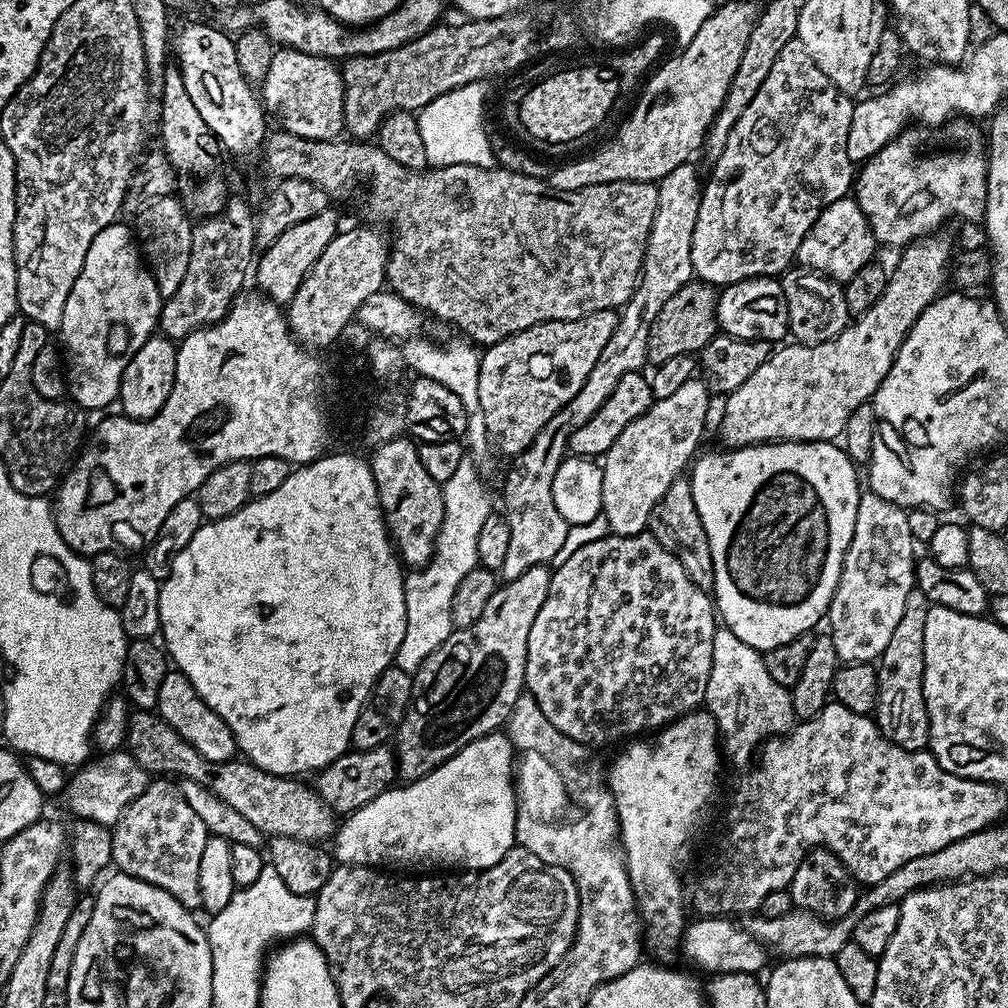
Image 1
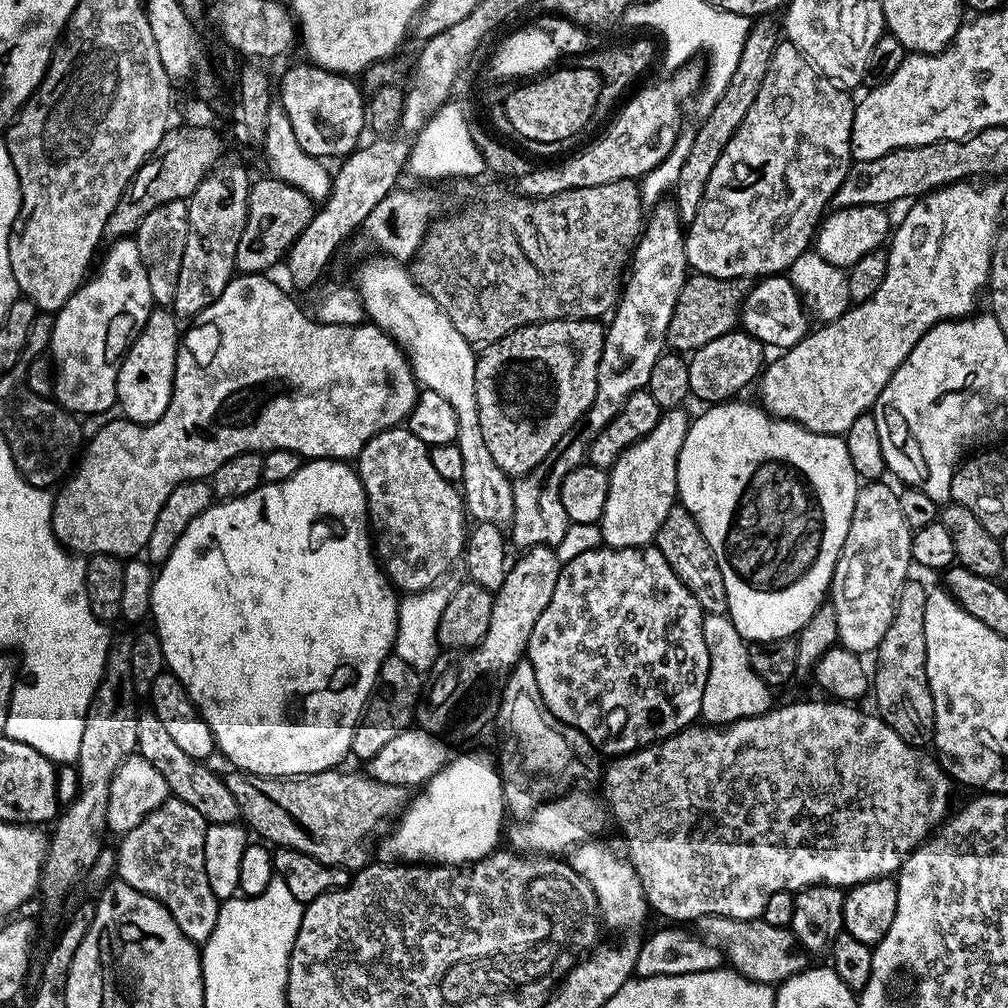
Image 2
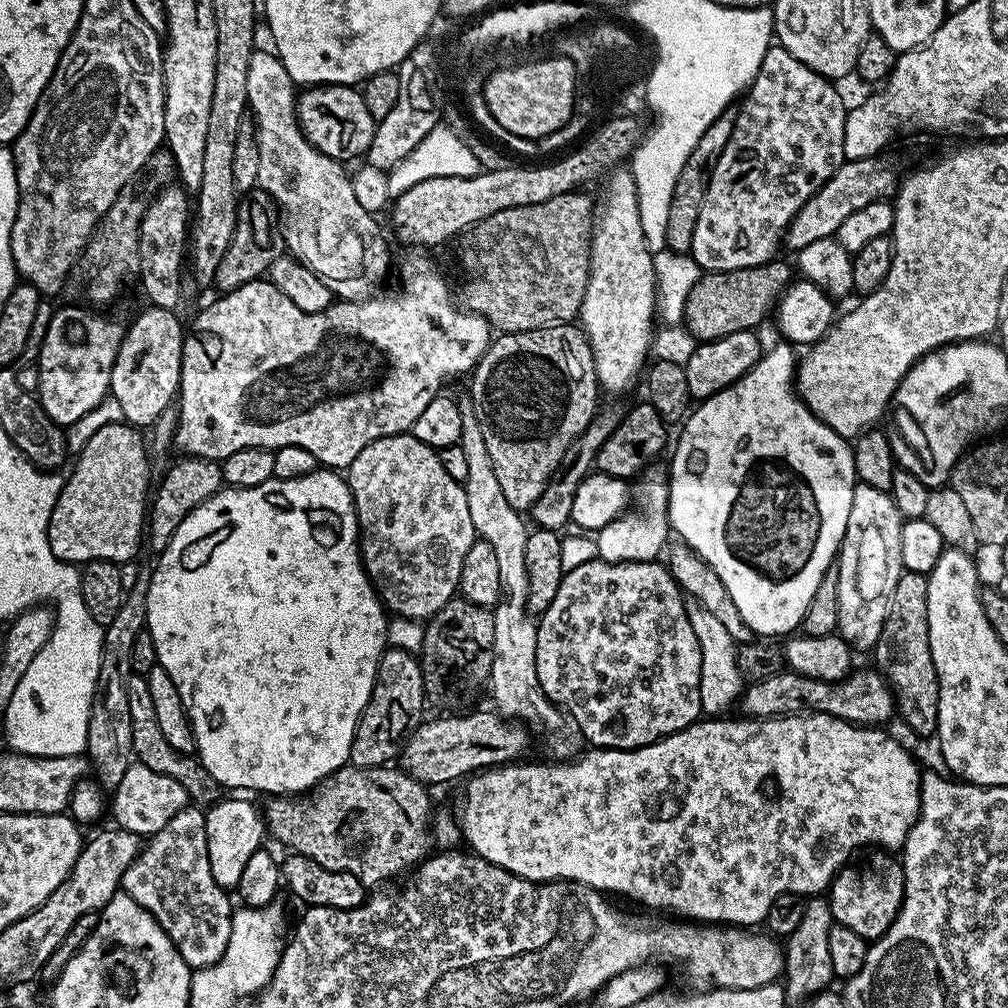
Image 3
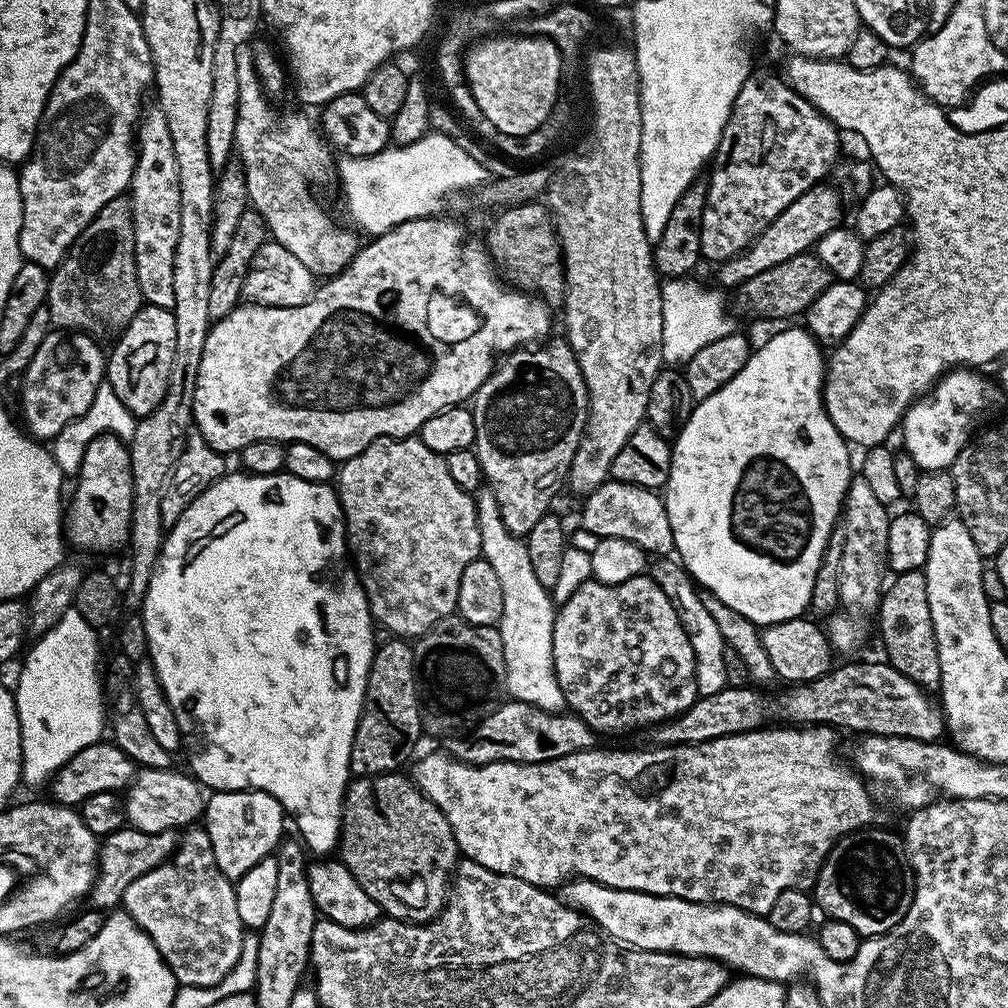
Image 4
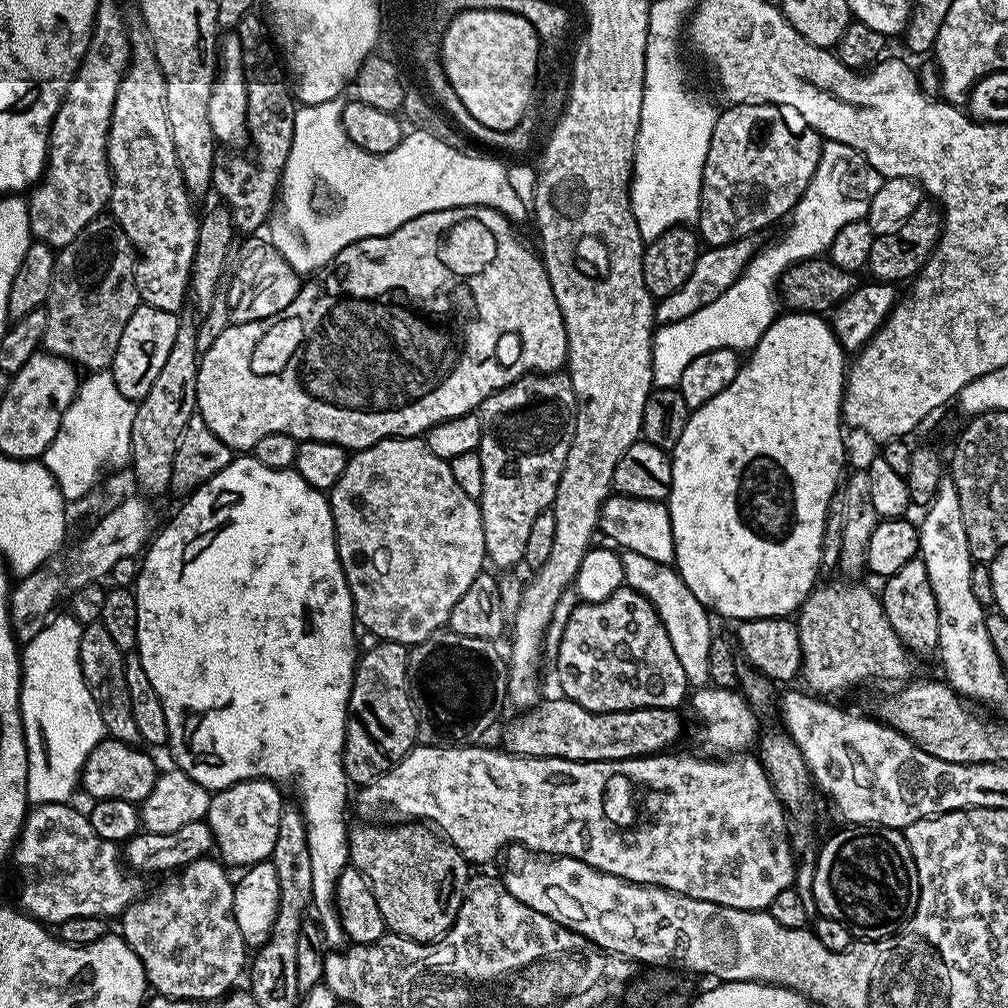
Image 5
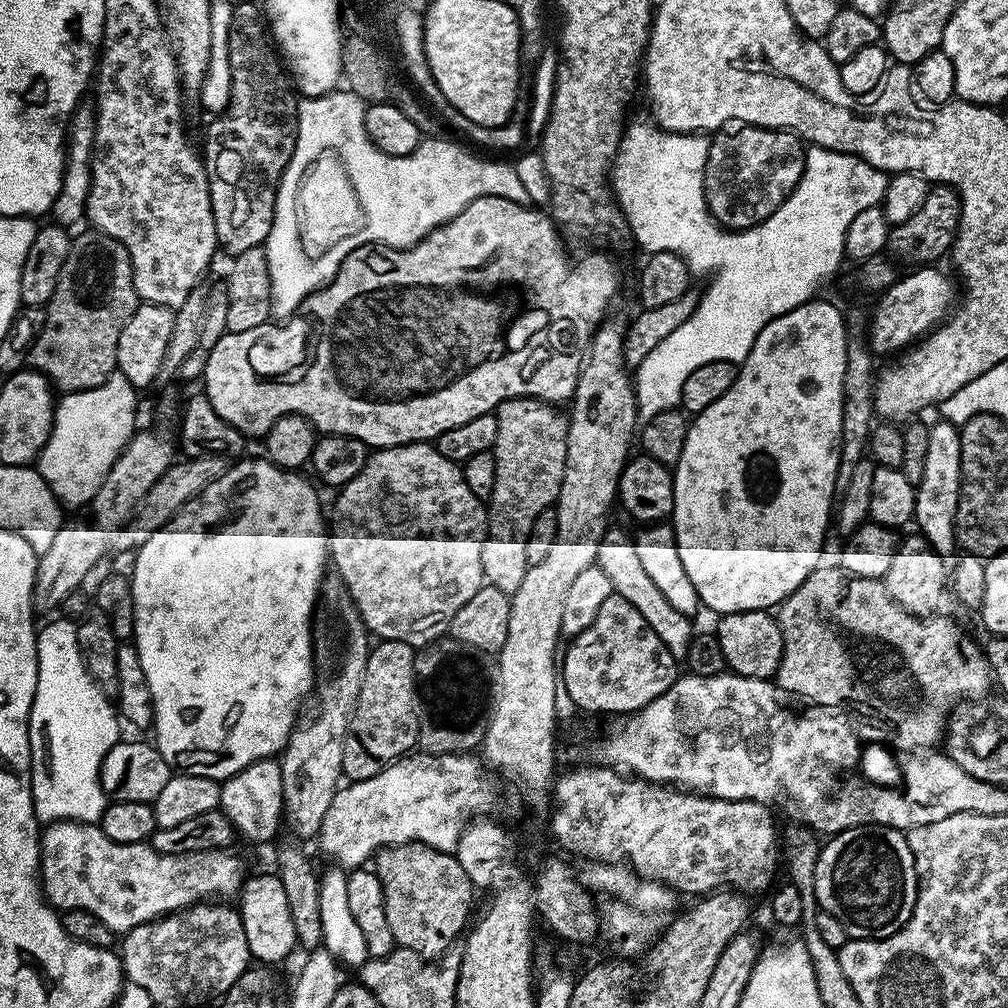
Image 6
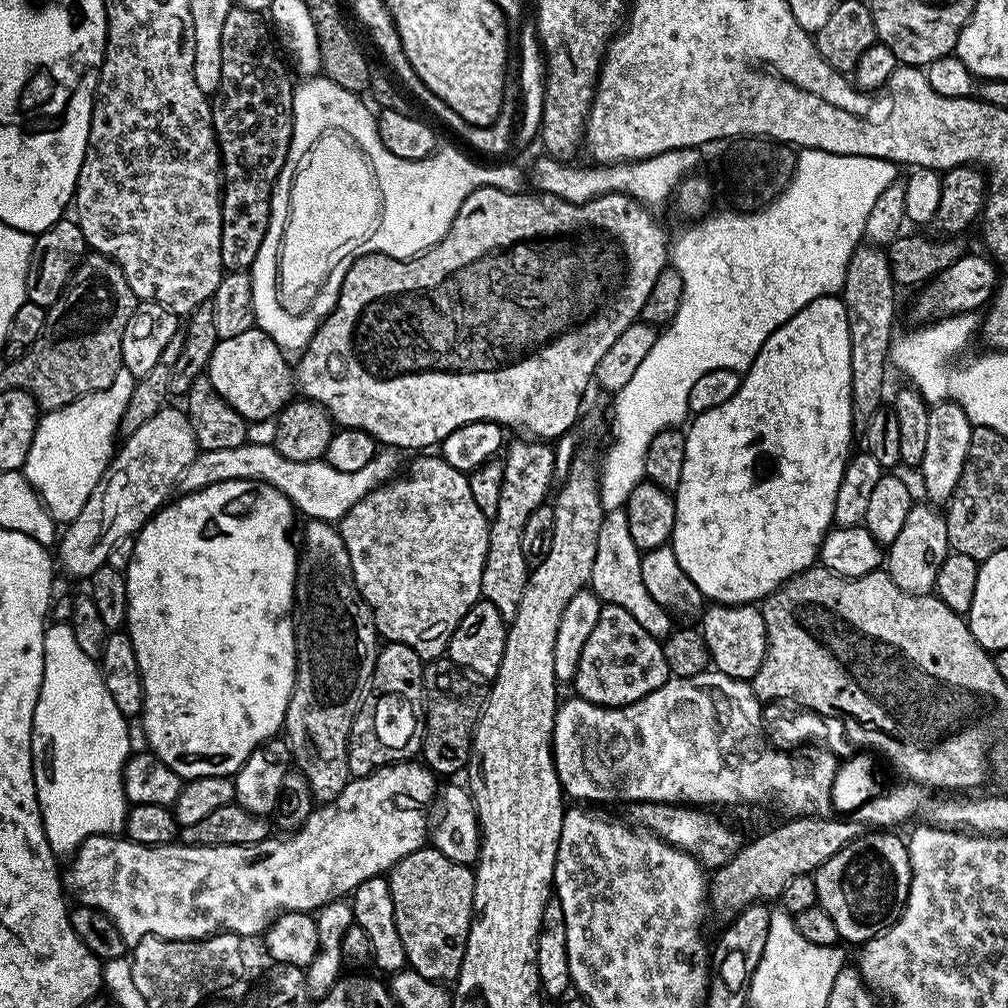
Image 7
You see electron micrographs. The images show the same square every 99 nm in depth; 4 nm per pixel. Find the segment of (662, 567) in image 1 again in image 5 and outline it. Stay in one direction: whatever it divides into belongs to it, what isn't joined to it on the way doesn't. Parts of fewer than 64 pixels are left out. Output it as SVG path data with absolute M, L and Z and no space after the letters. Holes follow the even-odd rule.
M621 586L610 598L602 602L577 603L566 630L562 630L562 642L558 642L558 658L554 662L556 680L560 683L563 699L578 702L591 712L617 712L639 708L679 709L690 692L686 673L678 663L678 654L670 646L670 634L662 626L654 606L641 592Z

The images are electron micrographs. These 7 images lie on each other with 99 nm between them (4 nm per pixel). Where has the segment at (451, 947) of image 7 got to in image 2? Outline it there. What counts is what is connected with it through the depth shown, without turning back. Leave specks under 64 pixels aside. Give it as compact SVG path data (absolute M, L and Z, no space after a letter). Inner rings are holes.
M232 770L223 779L230 788L230 794L234 794L234 799L238 802L243 823L253 833L256 831L261 836L257 836L261 841L276 848L289 848L301 852L323 864L359 870L373 859L372 835L375 832L384 834L389 831L390 825L404 811L410 796L405 789L398 786L386 786L382 782L371 780L363 771L340 771L344 770L315 772L305 776L259 776Z

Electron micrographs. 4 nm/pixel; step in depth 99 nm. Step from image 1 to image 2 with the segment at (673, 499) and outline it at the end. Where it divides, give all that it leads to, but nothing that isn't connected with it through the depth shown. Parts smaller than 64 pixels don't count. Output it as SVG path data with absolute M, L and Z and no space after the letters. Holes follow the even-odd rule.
M681 504L673 505L666 522L658 530L655 547L669 562L670 568L678 574L680 580L695 596L699 606L707 615L725 615L728 611L726 586L721 571L712 556L709 544L697 526L697 520Z

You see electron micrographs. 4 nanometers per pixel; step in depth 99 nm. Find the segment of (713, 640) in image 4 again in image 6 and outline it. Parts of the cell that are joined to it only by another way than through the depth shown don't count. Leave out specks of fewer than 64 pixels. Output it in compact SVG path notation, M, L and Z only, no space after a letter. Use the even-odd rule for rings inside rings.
M604 539L600 543L600 549L596 555L596 564L602 570L602 574L606 574L606 578L610 578L613 593L626 598L626 602L630 602L630 606L634 606L634 610L638 610L638 614L642 614L642 618L646 618L650 630L654 630L654 634L658 634L660 641L668 647L669 654L677 658L684 658L694 637L693 621L687 616L678 614L678 610L674 610L674 606L670 606L670 602L666 602L666 596L662 594L662 590L658 590L658 586L654 586L654 582L650 582L650 577L647 576L642 562L638 558L635 543L631 539Z

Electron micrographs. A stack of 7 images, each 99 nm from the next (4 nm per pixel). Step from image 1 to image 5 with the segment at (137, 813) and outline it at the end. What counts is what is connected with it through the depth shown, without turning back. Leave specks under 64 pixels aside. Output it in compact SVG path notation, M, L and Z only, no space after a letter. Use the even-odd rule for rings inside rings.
M205 858L202 860L195 860L190 862L184 868L179 869L175 874L169 875L168 880L161 888L156 888L152 893L149 891L147 894L141 895L131 906L126 909L123 914L119 917L118 923L120 923L119 931L122 933L126 943L132 947L134 954L138 954L138 958L142 962L142 966L146 970L148 975L149 985L159 995L166 996L174 1000L197 1000L201 1002L208 1002L208 1000L219 1001L221 998L228 996L233 991L236 979L240 976L240 971L245 971L246 968L246 956L244 960L244 952L246 953L246 945L242 934L238 934L238 922L234 922L234 894L232 889L234 887L233 877L228 877L229 869L225 867L219 859L216 858Z

